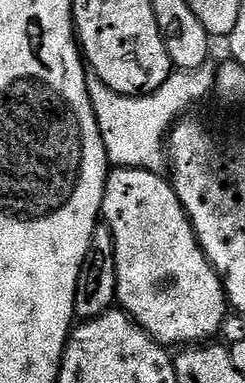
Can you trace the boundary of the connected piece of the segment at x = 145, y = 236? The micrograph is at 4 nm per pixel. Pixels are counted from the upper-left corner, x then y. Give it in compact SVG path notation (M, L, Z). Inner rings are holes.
M111 168L106 176L106 190L101 216L114 236L114 258L118 280L117 304L137 321L159 345L190 347L202 343L222 325L228 314L226 288L217 271L204 255L194 234L189 215L184 211L173 184L162 173L143 169Z

